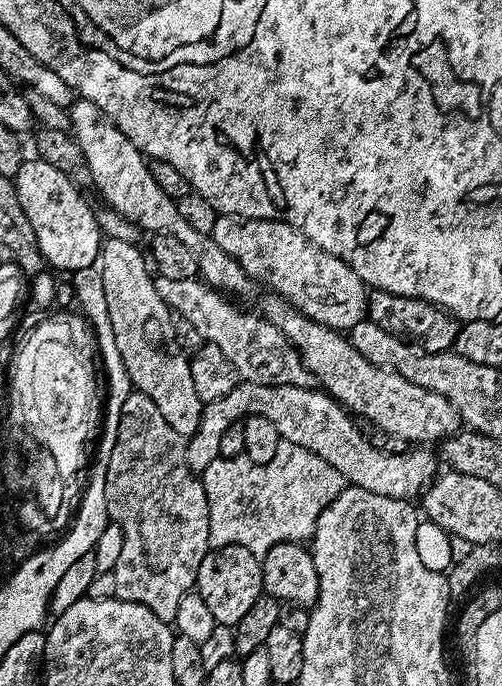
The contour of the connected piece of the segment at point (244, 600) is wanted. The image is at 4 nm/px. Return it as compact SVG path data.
M231 544L225 548L209 551L196 571L195 591L206 602L210 614L214 614L217 625L235 626L249 613L254 602L262 594L264 574L257 553L246 550L246 546Z

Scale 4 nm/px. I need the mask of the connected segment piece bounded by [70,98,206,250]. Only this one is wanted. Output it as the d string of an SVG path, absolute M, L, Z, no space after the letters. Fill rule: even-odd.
M77 99L70 114L71 131L86 154L86 162L92 171L92 184L100 187L101 194L108 199L105 201L143 231L145 228L148 234L174 234L174 238L180 239L184 245L200 250L204 240L206 244L205 233L194 230L194 226L182 218L179 203L170 199L158 182L154 182L149 161L136 143L126 138L126 134L122 134L122 130L105 118L89 100Z

